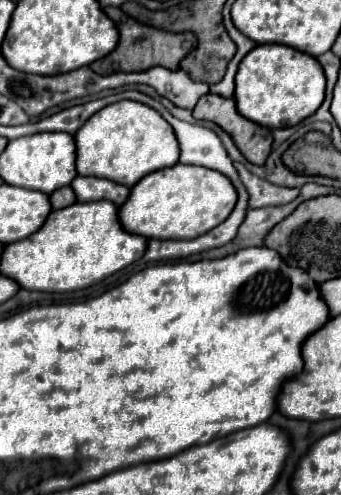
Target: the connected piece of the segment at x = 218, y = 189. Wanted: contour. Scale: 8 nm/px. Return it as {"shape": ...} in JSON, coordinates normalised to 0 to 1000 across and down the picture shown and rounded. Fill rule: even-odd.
{"shape":[[[513,331],[413,360],[372,408],[349,420],[349,444],[384,473],[466,485],[554,485],[666,444],[695,404],[689,376],[648,347],[595,335]]]}

